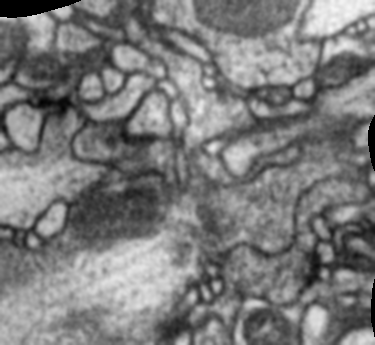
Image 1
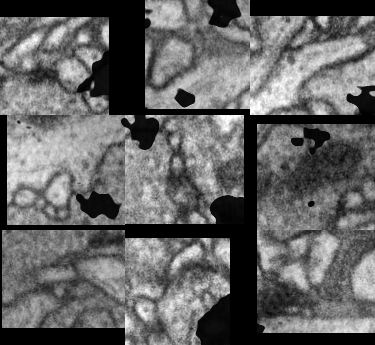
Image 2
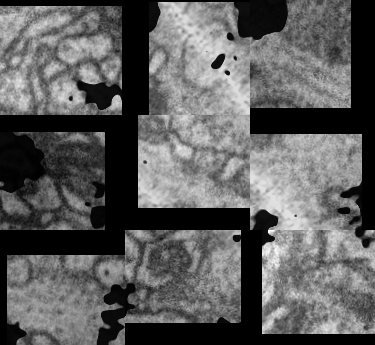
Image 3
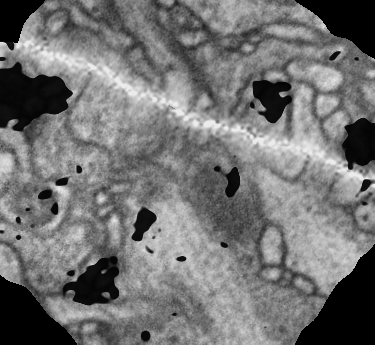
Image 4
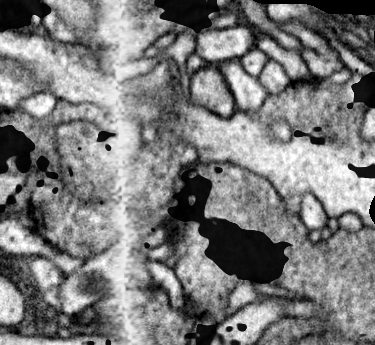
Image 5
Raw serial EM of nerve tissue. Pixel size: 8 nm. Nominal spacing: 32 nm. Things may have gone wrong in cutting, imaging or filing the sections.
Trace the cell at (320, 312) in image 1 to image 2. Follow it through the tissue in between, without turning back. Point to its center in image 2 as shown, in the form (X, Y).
(324, 248)

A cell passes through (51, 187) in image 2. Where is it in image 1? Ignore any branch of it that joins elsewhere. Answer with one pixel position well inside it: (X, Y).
(53, 221)

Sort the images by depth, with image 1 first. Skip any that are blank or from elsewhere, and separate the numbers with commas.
1, 4, 3, 5, 2

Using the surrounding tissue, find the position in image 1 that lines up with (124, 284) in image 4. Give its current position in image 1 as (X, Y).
(146, 340)

